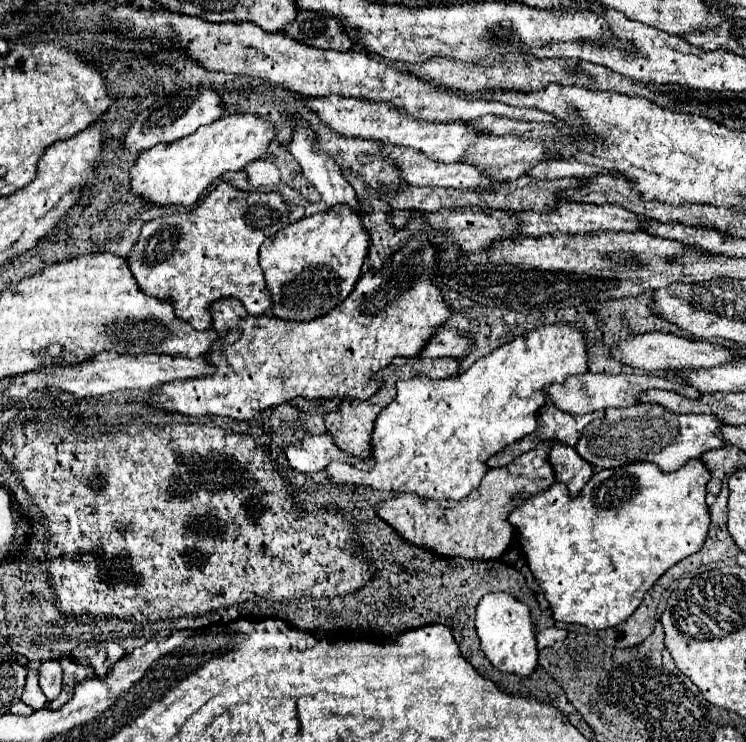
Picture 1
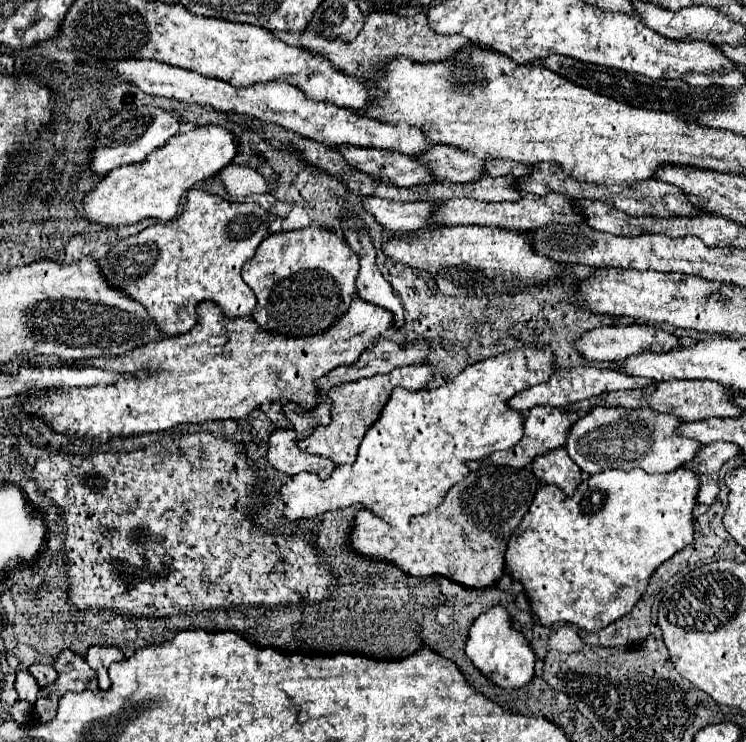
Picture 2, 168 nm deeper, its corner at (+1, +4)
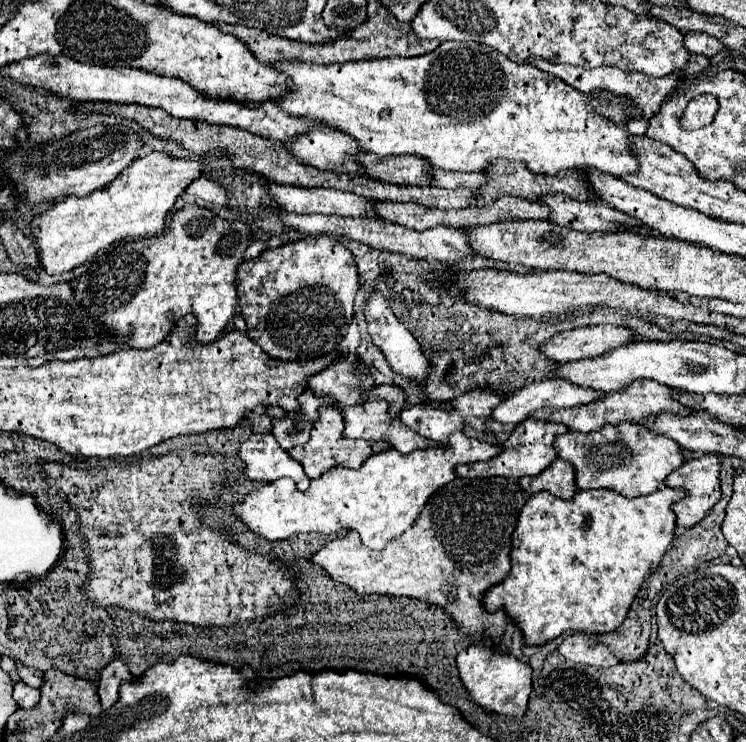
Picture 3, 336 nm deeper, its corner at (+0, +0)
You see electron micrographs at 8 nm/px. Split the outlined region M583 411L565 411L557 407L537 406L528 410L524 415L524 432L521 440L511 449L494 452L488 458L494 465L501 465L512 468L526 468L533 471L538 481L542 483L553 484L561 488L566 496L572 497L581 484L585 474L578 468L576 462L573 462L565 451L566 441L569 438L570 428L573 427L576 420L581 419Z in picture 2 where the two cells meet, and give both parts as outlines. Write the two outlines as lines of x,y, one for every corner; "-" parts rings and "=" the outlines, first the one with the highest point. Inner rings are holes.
537,406
528,410
524,415
524,432
521,440
511,449
494,452
488,458
494,465
501,465
512,468
526,468
536,459
536,456
544,452
553,451
555,448
564,448
567,438
569,438
570,428
576,420
581,419
583,411
565,411
557,407
=
555,448
553,451
536,456
528,468
533,471
534,476
537,476
538,481
561,488
561,491
569,497
573,496
585,477
565,448

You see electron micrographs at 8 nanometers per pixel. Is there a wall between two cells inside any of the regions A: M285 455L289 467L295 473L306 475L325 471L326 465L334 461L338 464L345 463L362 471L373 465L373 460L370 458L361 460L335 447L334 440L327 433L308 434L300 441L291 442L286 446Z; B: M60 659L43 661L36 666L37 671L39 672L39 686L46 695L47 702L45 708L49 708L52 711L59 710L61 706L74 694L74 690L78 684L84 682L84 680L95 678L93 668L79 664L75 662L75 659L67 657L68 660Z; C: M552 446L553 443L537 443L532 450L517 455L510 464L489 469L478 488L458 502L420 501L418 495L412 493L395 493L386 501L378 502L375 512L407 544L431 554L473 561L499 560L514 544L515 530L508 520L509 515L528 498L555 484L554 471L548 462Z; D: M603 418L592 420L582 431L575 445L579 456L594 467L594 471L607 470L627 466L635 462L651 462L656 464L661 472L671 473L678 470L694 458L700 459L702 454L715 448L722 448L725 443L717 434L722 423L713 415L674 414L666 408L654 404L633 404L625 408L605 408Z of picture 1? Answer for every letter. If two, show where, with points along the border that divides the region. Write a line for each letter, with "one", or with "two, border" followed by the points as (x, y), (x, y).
A: one
B: two, border (59, 659), (58, 663), (62, 670), (61, 690), (56, 697), (49, 701)
C: one
D: one

